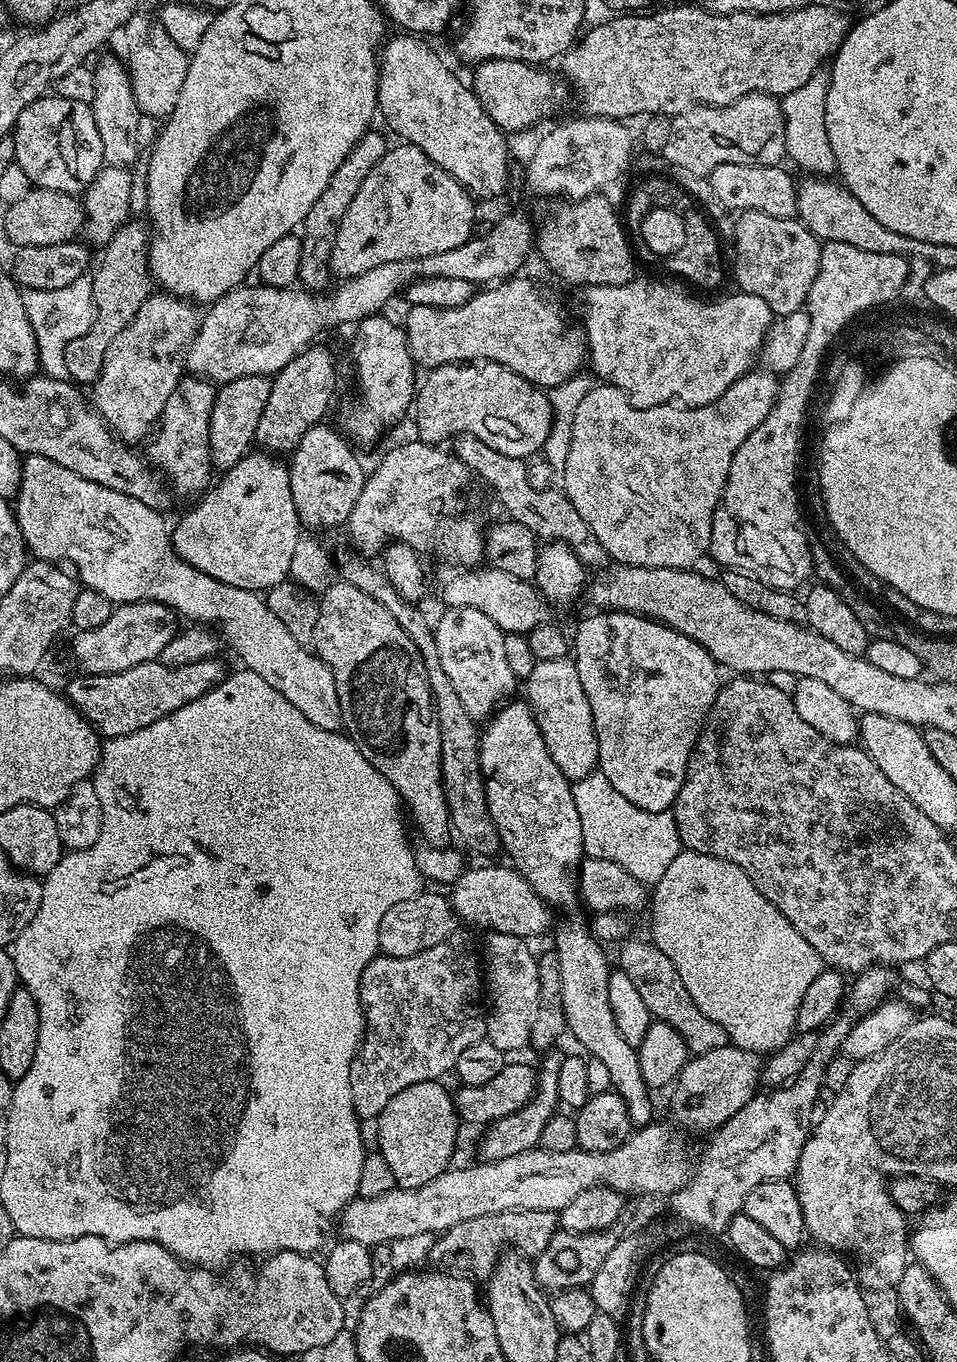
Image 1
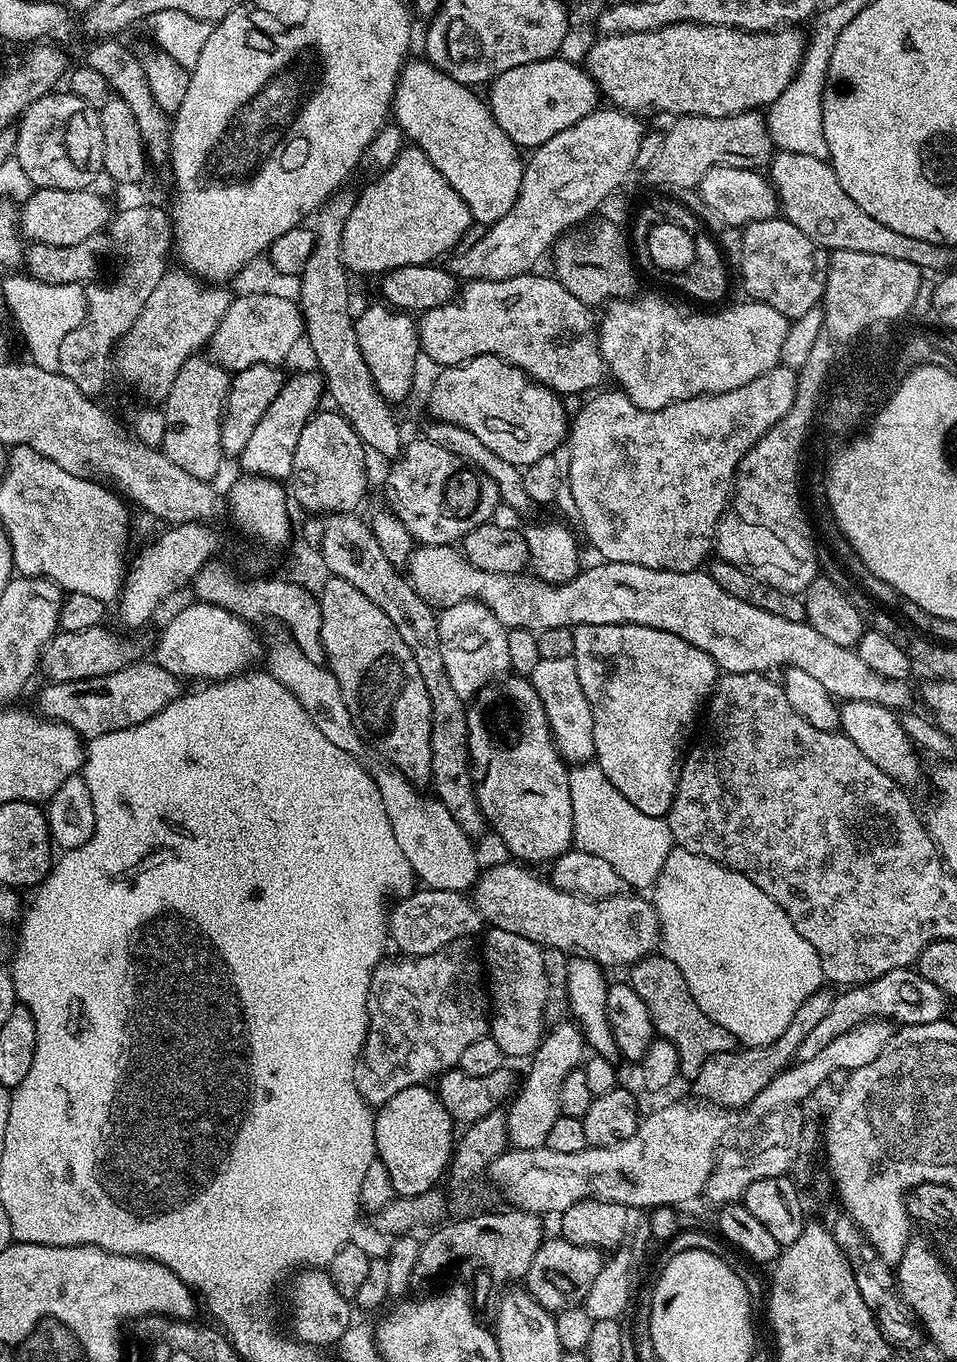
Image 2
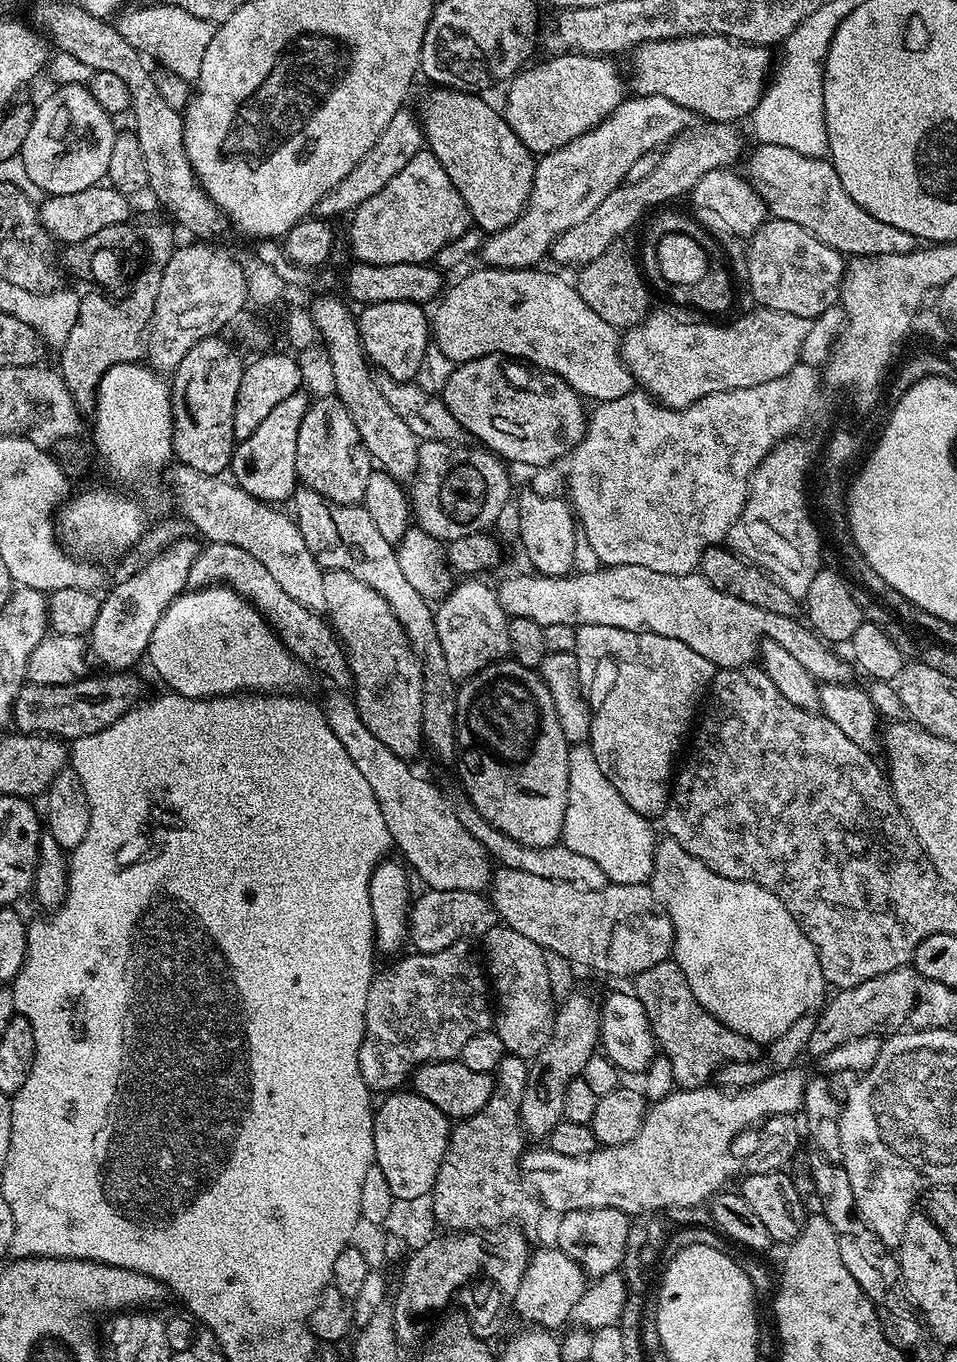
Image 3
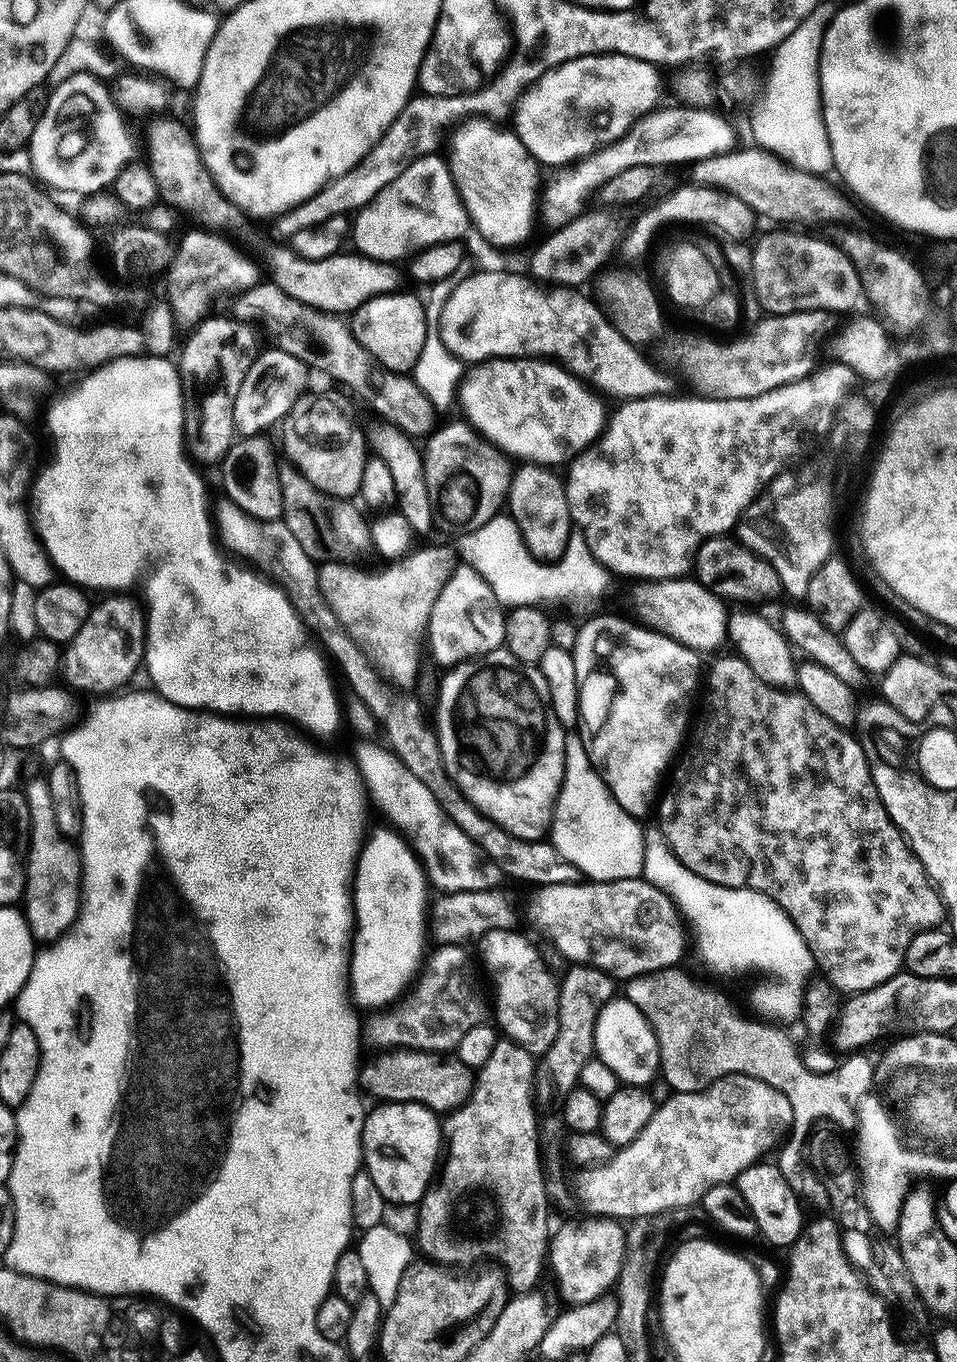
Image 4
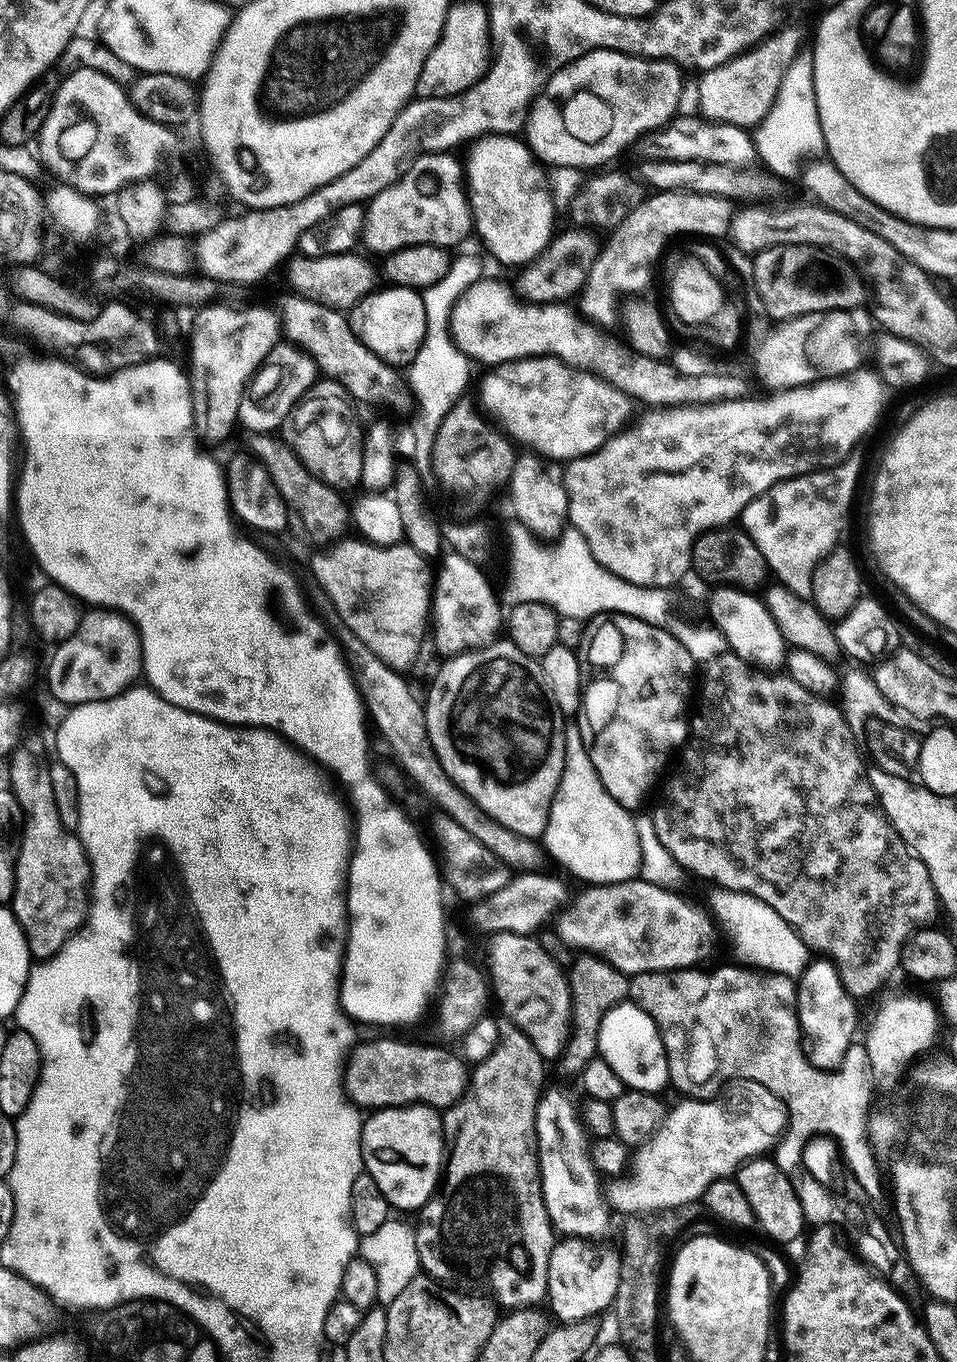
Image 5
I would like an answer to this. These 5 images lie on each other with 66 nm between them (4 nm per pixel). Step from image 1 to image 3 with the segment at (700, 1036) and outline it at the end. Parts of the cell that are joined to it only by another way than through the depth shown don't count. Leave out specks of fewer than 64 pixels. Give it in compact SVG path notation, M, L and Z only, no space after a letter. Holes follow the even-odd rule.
M675 959L663 960L658 966L650 966L650 970L637 972L634 983L634 994L642 1002L642 1010L646 1010L659 1051L670 1062L681 1089L705 1087L722 1064L757 1059L758 1045L754 1041L718 1022L690 994L686 974L682 974Z

